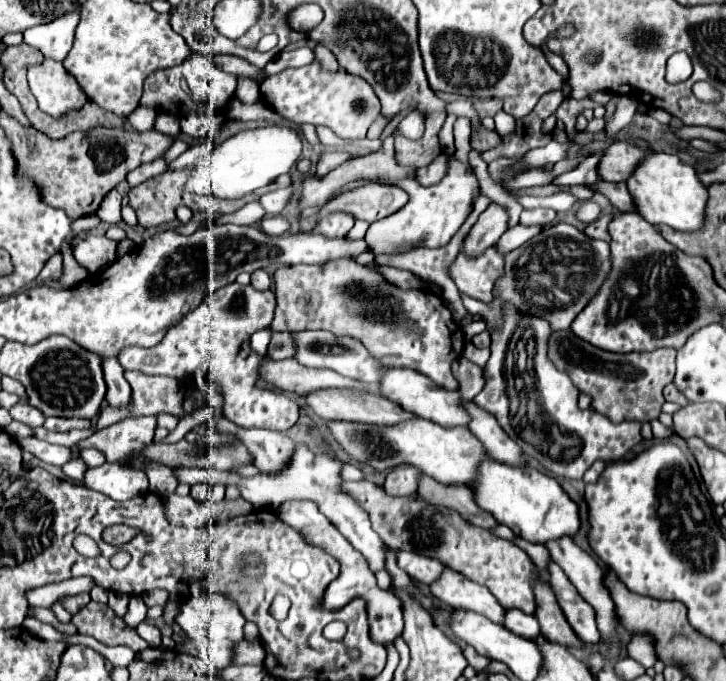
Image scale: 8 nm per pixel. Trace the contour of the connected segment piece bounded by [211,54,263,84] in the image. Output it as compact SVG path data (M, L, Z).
M219 54L219 56L211 56L211 60L223 72L229 72L229 74L235 74L235 76L247 76L247 78L255 80L257 84L261 84L261 80L263 80L259 68L249 66L249 62L243 62L237 56L221 56Z

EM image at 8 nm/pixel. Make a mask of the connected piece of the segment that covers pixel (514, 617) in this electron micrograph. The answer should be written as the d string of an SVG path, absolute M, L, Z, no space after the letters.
M507 610L505 628L509 628L511 632L515 632L523 638L529 638L529 640L535 640L535 638L541 636L537 618L529 616L529 614L523 614L521 610Z

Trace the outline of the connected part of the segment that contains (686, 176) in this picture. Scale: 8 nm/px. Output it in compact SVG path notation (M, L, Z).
M657 152L649 156L635 172L633 178L627 182L633 200L637 202L637 212L647 218L649 224L667 224L679 232L699 232L707 222L707 188L697 178L695 168L683 164L673 154Z

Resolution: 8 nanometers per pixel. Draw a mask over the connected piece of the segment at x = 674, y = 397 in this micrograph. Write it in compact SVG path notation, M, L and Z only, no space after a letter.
M669 384L669 386L665 388L665 400L667 400L667 402L677 402L679 406L687 406L687 404L689 404L687 398L685 398L673 384Z

